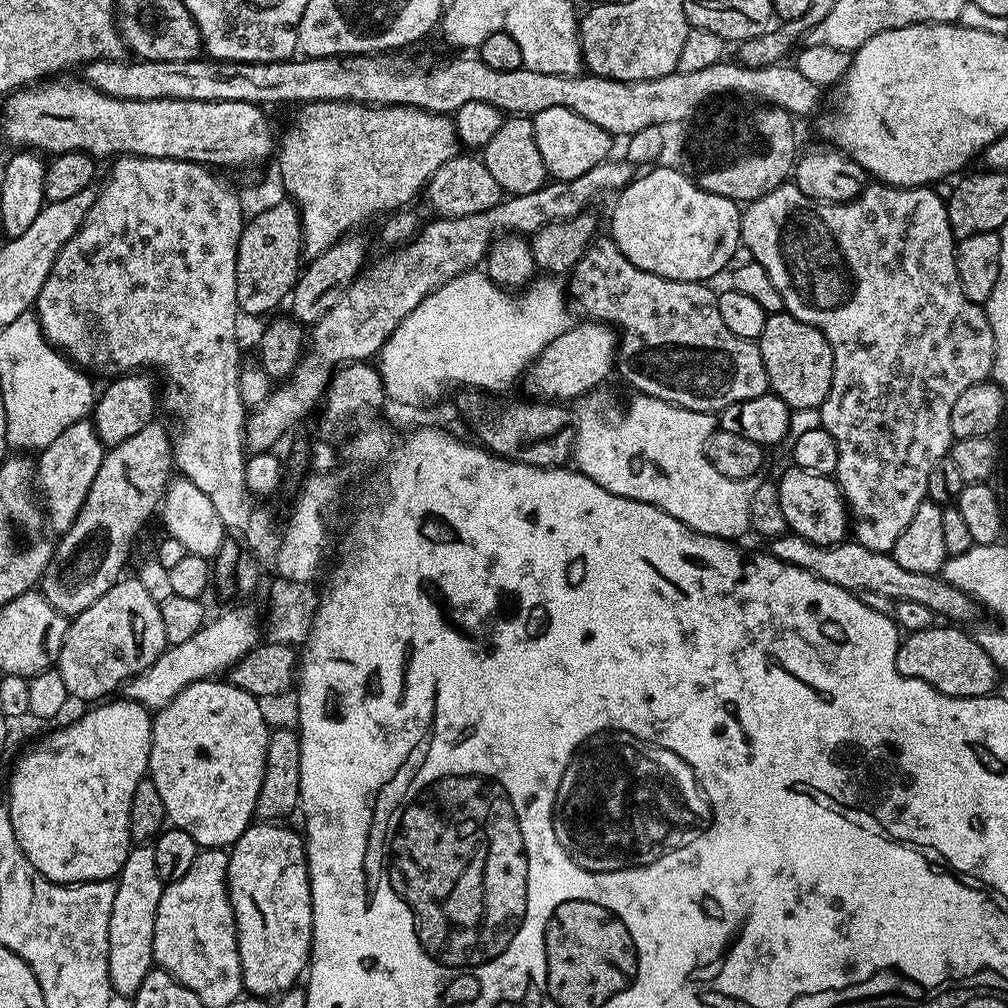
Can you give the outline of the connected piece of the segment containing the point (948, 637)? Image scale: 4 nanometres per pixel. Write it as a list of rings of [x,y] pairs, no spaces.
[[[933,626],[926,630],[909,632],[903,637],[896,651],[896,669],[906,678],[918,678],[934,690],[958,698],[990,696],[997,691],[996,663],[986,654],[970,631],[963,632],[960,626]]]

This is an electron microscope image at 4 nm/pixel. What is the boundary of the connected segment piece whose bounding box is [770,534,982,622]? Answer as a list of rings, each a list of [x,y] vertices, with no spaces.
[[[785,534],[777,536],[771,541],[771,555],[777,556],[780,561],[790,566],[798,566],[802,570],[806,570],[810,574],[814,574],[819,580],[830,582],[834,586],[844,588],[847,592],[853,594],[865,594],[869,592],[872,596],[885,596],[889,602],[897,600],[905,600],[906,602],[919,602],[922,606],[928,607],[938,618],[946,619],[948,622],[964,622],[960,620],[972,620],[979,612],[982,612],[981,605],[977,604],[971,596],[967,596],[962,590],[958,590],[952,584],[944,579],[943,575],[937,574],[917,574],[915,570],[906,570],[903,566],[898,566],[898,562],[894,562],[894,558],[887,552],[875,552],[866,546],[857,544],[855,539],[845,539],[842,544],[831,544],[830,546],[821,546],[810,542],[806,538],[795,534]]]

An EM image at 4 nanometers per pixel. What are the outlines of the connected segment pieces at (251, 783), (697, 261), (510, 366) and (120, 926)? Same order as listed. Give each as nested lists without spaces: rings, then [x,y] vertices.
[[[227,679],[199,680],[186,686],[165,708],[152,716],[152,745],[148,755],[147,775],[158,786],[162,806],[166,806],[167,823],[186,830],[201,849],[223,848],[235,844],[256,816],[258,790],[266,770],[266,746],[270,723],[257,697],[234,686]]]
[[[660,167],[645,171],[648,172],[645,176],[637,175],[615,197],[610,238],[618,246],[618,250],[626,254],[626,258],[634,262],[634,266],[638,266],[638,270],[646,270],[650,274],[658,274],[671,280],[711,281],[711,276],[718,275],[724,267],[727,269],[733,263],[732,255],[735,254],[736,247],[741,247],[741,205],[730,198],[722,198],[718,194],[702,190],[691,175],[684,173],[683,176],[676,168]]]
[[[469,270],[463,272],[461,276],[455,276],[450,282],[446,282],[438,290],[431,292],[418,306],[414,306],[414,310],[410,310],[410,314],[406,314],[406,318],[402,318],[398,330],[394,330],[394,334],[390,334],[390,338],[380,347],[378,371],[382,378],[385,397],[391,403],[393,400],[394,403],[405,404],[408,408],[424,408],[431,402],[432,396],[442,395],[451,384],[460,384],[456,386],[463,386],[468,390],[483,390],[488,394],[497,394],[496,392],[502,391],[503,388],[510,387],[519,376],[521,379],[527,373],[534,361],[542,354],[542,350],[546,350],[546,346],[550,346],[550,342],[554,342],[554,338],[558,338],[558,334],[562,334],[570,326],[570,319],[568,320],[570,300],[566,295],[565,285],[563,288],[560,283],[561,281],[556,278],[536,278],[533,279],[526,290],[521,291],[519,294],[513,294],[494,283],[487,274],[480,270]]]
[[[151,843],[129,847],[128,857],[116,880],[114,910],[110,910],[110,946],[108,969],[112,991],[117,997],[135,997],[142,978],[154,967],[154,918],[158,918],[158,902],[164,893],[164,879],[158,874]]]

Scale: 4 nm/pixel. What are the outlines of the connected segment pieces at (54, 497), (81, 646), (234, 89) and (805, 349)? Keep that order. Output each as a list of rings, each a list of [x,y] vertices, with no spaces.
[[[86,419],[62,430],[62,434],[58,434],[58,438],[54,438],[54,442],[39,453],[34,464],[34,484],[50,517],[53,533],[68,532],[78,518],[78,510],[82,510],[86,502],[86,494],[94,482],[94,474],[98,474],[98,466],[102,466],[105,451],[106,445],[98,438],[91,419]]]
[[[139,578],[128,579],[117,580],[98,602],[71,617],[58,667],[73,701],[100,702],[111,697],[115,688],[116,691],[123,689],[169,647],[166,630],[162,630],[160,605],[150,598]]]
[[[365,54],[362,56],[323,56],[317,60],[311,58],[293,58],[291,60],[279,60],[278,62],[226,62],[225,60],[214,60],[211,58],[197,58],[194,60],[187,60],[186,62],[150,62],[149,60],[138,60],[135,58],[125,58],[123,60],[94,60],[91,64],[83,65],[82,72],[84,72],[83,79],[87,83],[91,84],[93,88],[97,88],[102,94],[107,96],[113,96],[119,100],[157,100],[158,98],[182,98],[183,100],[221,100],[222,102],[250,102],[251,104],[258,104],[261,106],[269,106],[268,104],[292,104],[301,105],[309,104],[310,102],[322,102],[323,100],[353,100],[356,104],[370,104],[373,106],[383,106],[386,104],[401,104],[407,108],[421,108],[427,112],[443,112],[445,114],[455,114],[459,108],[466,106],[466,102],[490,102],[490,106],[499,108],[501,112],[505,114],[515,114],[518,116],[535,116],[536,113],[542,110],[550,110],[550,106],[566,106],[566,110],[574,110],[574,114],[579,114],[580,117],[586,118],[590,122],[594,122],[594,126],[602,126],[602,130],[606,130],[608,135],[613,138],[627,138],[635,134],[638,130],[646,130],[646,126],[651,124],[659,124],[661,126],[669,126],[668,124],[676,124],[679,120],[688,120],[700,107],[703,106],[707,100],[712,100],[715,96],[724,96],[727,92],[737,92],[737,97],[740,98],[751,98],[756,102],[763,102],[768,106],[775,106],[786,110],[794,118],[800,118],[800,116],[808,116],[816,107],[820,104],[820,96],[822,96],[822,89],[818,86],[814,86],[814,82],[810,82],[803,74],[798,74],[798,70],[795,66],[789,66],[787,63],[781,62],[779,64],[771,64],[765,68],[748,68],[745,64],[739,62],[721,62],[714,66],[706,66],[706,70],[694,70],[693,72],[682,72],[674,71],[670,74],[666,74],[662,78],[654,78],[653,80],[639,80],[638,82],[622,82],[621,80],[611,80],[610,78],[602,78],[601,76],[593,76],[591,74],[577,74],[574,76],[559,76],[558,74],[542,74],[538,70],[530,70],[529,68],[519,68],[518,70],[490,70],[490,66],[486,66],[478,58],[472,58],[472,60],[436,60],[431,64],[428,60],[411,60],[410,57],[404,56],[408,54]]]
[[[786,311],[773,312],[766,318],[766,326],[762,326],[758,343],[771,395],[782,398],[790,410],[819,408],[824,403],[832,385],[834,354],[830,342],[817,328]]]

